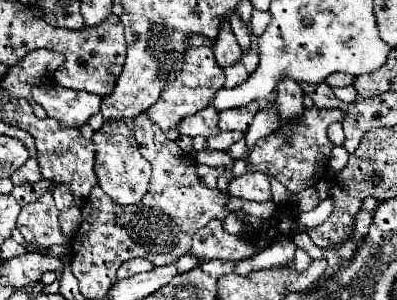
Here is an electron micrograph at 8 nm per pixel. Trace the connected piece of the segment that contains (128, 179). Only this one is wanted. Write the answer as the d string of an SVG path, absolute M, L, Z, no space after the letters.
M122 120L104 122L104 126L98 132L94 132L92 142L96 146L94 170L98 176L98 186L114 200L114 204L120 204L120 206L136 204L138 200L142 200L142 196L148 192L148 186L150 186L152 166L138 152L138 144L136 144L136 138L132 136L132 128Z

